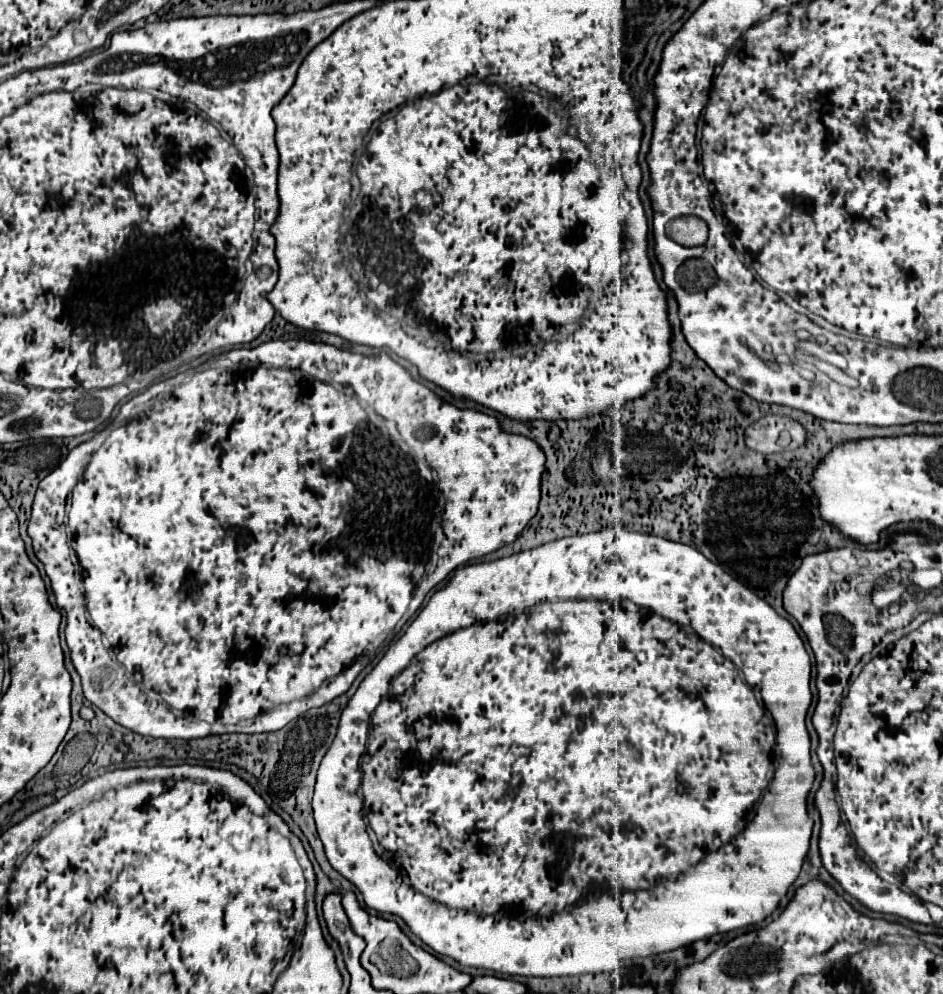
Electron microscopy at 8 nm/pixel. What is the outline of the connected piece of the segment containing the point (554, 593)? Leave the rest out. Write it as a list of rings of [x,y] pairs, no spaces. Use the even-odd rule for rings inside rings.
[[[605,528],[605,530],[599,530],[599,532],[591,532],[591,534],[581,534],[581,536],[569,536],[569,538],[561,538],[561,540],[555,540],[555,542],[549,542],[549,544],[543,544],[543,546],[537,546],[537,548],[533,548],[533,550],[525,550],[525,552],[519,552],[519,554],[513,554],[513,556],[509,556],[509,558],[501,558],[501,560],[495,560],[495,562],[483,562],[483,564],[471,564],[471,566],[465,566],[465,568],[459,568],[459,570],[457,570],[457,572],[455,572],[455,574],[453,574],[453,578],[451,578],[451,580],[449,580],[449,584],[447,584],[447,586],[443,586],[443,588],[441,588],[441,590],[437,590],[437,592],[435,592],[435,594],[433,594],[433,596],[431,596],[431,598],[429,598],[429,602],[427,602],[427,606],[425,606],[425,608],[423,608],[423,610],[421,610],[421,612],[419,612],[419,616],[417,616],[417,618],[415,618],[415,620],[413,620],[413,622],[411,622],[411,626],[409,626],[409,628],[407,628],[407,632],[405,632],[405,634],[403,634],[403,636],[401,636],[401,638],[399,638],[399,640],[397,640],[397,642],[395,642],[395,644],[393,644],[393,646],[391,646],[391,648],[389,648],[389,650],[387,650],[387,652],[385,652],[385,656],[383,656],[383,658],[381,658],[381,660],[379,660],[379,664],[377,664],[377,666],[375,666],[375,668],[373,668],[373,670],[371,670],[371,672],[369,672],[369,674],[367,674],[367,676],[365,676],[365,680],[363,680],[363,682],[361,682],[361,684],[359,684],[359,688],[357,688],[357,692],[355,692],[355,694],[353,694],[353,698],[351,698],[351,700],[349,700],[349,704],[347,704],[347,706],[345,706],[345,710],[343,710],[343,714],[341,714],[341,720],[339,720],[339,728],[337,728],[337,736],[335,736],[335,740],[333,740],[333,744],[331,744],[331,748],[329,748],[329,750],[327,750],[327,754],[325,754],[325,756],[323,756],[323,762],[321,762],[321,766],[319,766],[319,774],[317,774],[317,784],[315,784],[315,796],[313,796],[313,812],[315,812],[315,822],[317,822],[317,832],[319,832],[319,838],[321,838],[321,842],[323,842],[323,846],[325,846],[325,854],[327,854],[327,860],[329,860],[329,862],[331,862],[331,866],[333,866],[333,868],[335,868],[335,870],[337,870],[337,872],[339,872],[339,874],[343,874],[343,876],[345,876],[345,878],[347,878],[347,880],[349,880],[349,882],[353,882],[353,884],[355,884],[355,886],[357,886],[357,888],[359,888],[359,890],[361,890],[361,894],[363,894],[363,900],[365,900],[365,904],[367,904],[367,906],[369,906],[369,908],[373,908],[373,910],[377,910],[377,912],[383,912],[383,914],[393,914],[393,916],[399,916],[399,918],[403,918],[403,920],[405,920],[405,924],[407,924],[407,926],[409,926],[409,928],[411,928],[411,932],[413,932],[413,934],[415,934],[415,936],[419,936],[419,938],[421,938],[421,940],[423,940],[423,942],[425,942],[425,944],[427,944],[427,946],[431,946],[431,948],[433,948],[433,950],[435,950],[435,952],[439,952],[439,954],[443,954],[443,956],[449,956],[449,958],[453,958],[453,960],[457,960],[457,962],[459,962],[459,964],[463,964],[463,966],[473,966],[473,968],[485,968],[485,970],[493,970],[493,972],[501,972],[501,974],[509,974],[509,976],[575,976],[575,974],[587,974],[587,972],[613,972],[613,970],[617,970],[617,968],[619,968],[619,964],[621,964],[621,962],[623,962],[623,960],[629,960],[629,958],[639,958],[639,956],[653,956],[653,954],[661,954],[661,952],[669,952],[669,950],[675,950],[675,948],[681,948],[681,946],[687,946],[687,944],[693,944],[693,942],[697,942],[697,940],[705,940],[705,938],[711,938],[711,936],[715,936],[715,934],[723,934],[723,932],[731,932],[731,930],[737,930],[737,928],[745,928],[745,926],[751,926],[751,924],[759,924],[759,922],[763,922],[763,920],[765,920],[765,918],[769,918],[769,916],[771,916],[771,914],[773,914],[773,912],[775,912],[775,910],[777,910],[777,906],[779,906],[779,902],[781,902],[781,898],[783,898],[783,896],[785,896],[785,894],[787,894],[787,890],[789,890],[789,886],[791,886],[791,884],[793,884],[793,882],[795,882],[795,880],[797,880],[797,876],[799,876],[799,872],[801,872],[801,866],[803,866],[803,860],[805,860],[805,856],[807,856],[807,852],[809,852],[809,840],[811,840],[811,834],[813,834],[813,820],[811,820],[811,818],[809,818],[809,812],[807,812],[807,796],[809,796],[809,792],[811,792],[811,786],[813,786],[813,780],[815,780],[815,770],[813,770],[813,764],[811,764],[811,738],[809,738],[809,732],[807,732],[807,728],[805,728],[805,716],[807,716],[807,710],[809,710],[809,704],[811,704],[811,690],[809,690],[809,678],[811,678],[811,676],[809,676],[809,674],[811,674],[811,660],[809,660],[809,654],[807,654],[807,650],[805,650],[805,646],[803,646],[803,640],[801,640],[801,638],[799,638],[799,634],[797,634],[797,632],[795,632],[795,628],[793,628],[793,624],[791,624],[791,622],[789,622],[789,620],[785,620],[785,618],[781,618],[781,616],[779,616],[779,614],[777,614],[777,612],[775,612],[775,610],[773,610],[773,608],[771,608],[771,606],[769,606],[769,604],[767,604],[767,602],[765,602],[765,600],[761,600],[761,598],[759,598],[759,596],[757,596],[757,594],[753,594],[753,592],[751,592],[751,590],[749,590],[749,588],[745,588],[745,584],[741,584],[741,582],[739,582],[739,580],[735,580],[735,578],[733,578],[733,576],[731,576],[731,574],[727,574],[727,572],[725,572],[725,570],[723,570],[723,568],[721,568],[721,566],[717,566],[717,564],[713,564],[713,562],[711,562],[711,560],[707,560],[707,558],[705,558],[705,556],[703,556],[703,554],[701,554],[701,552],[699,552],[699,550],[697,550],[697,548],[693,548],[693,546],[687,546],[687,544],[679,544],[679,542],[671,542],[671,540],[665,540],[665,538],[657,538],[657,536],[651,536],[651,534],[639,534],[639,532],[627,532],[627,530],[623,530],[623,528]],[[685,618],[689,618],[689,626],[691,626],[691,628],[693,628],[693,630],[695,630],[695,632],[689,632],[689,628],[681,628],[681,626],[685,626]],[[741,672],[747,672],[747,684],[745,684],[745,678],[743,678],[743,676],[741,676]],[[749,686],[751,686],[751,688],[759,688],[759,692],[761,692],[761,698],[763,698],[763,706],[765,706],[765,708],[767,708],[767,710],[769,710],[769,712],[771,712],[771,716],[773,716],[773,720],[771,720],[771,716],[769,716],[769,712],[765,712],[765,708],[763,708],[763,706],[761,706],[761,704],[759,704],[759,702],[757,702],[757,698],[755,698],[755,694],[753,694],[753,690],[751,690],[751,688],[749,688]],[[763,790],[765,790],[765,794],[763,794],[763,798],[761,798],[761,804],[759,804],[759,806],[757,806],[757,814],[755,814],[755,818],[753,818],[753,820],[751,820],[751,822],[749,822],[749,824],[747,824],[747,828],[745,828],[745,816],[747,816],[747,814],[749,814],[749,812],[751,812],[751,810],[753,810],[753,806],[755,806],[755,802],[757,802],[757,800],[759,800],[759,796],[761,796],[761,792],[763,792]],[[361,802],[363,802],[363,812],[365,812],[365,818],[367,818],[367,824],[369,824],[369,826],[371,826],[371,828],[373,828],[373,832],[375,832],[375,834],[377,834],[377,838],[379,838],[379,844],[381,844],[381,848],[383,848],[383,854],[381,854],[381,856],[385,856],[385,858],[387,858],[387,860],[391,860],[391,862],[393,862],[393,866],[395,866],[395,868],[399,868],[399,870],[401,870],[401,872],[405,872],[405,876],[409,876],[409,878],[407,878],[407,880],[409,880],[409,884],[403,884],[403,880],[399,880],[399,870],[395,870],[395,868],[393,868],[393,866],[391,866],[391,864],[389,864],[389,862],[385,862],[385,860],[383,860],[383,858],[381,858],[381,856],[379,856],[379,854],[377,854],[377,852],[375,852],[375,848],[373,848],[373,844],[371,844],[371,840],[369,840],[369,834],[367,834],[367,824],[365,824],[365,820],[363,820],[363,816],[361,816]],[[673,874],[674,874],[674,880],[665,880],[665,882],[661,882],[661,884],[657,884],[657,886],[653,886],[653,884],[655,884],[655,882],[657,882],[657,880],[659,880],[659,878],[667,878],[667,876],[673,876]],[[615,882],[619,882],[619,884],[621,884],[621,886],[623,886],[623,888],[625,888],[625,890],[639,890],[639,891],[636,891],[636,892],[635,892],[635,891],[629,891],[629,892],[626,892],[626,891],[624,891],[624,892],[625,892],[625,893],[623,893],[623,892],[622,892],[622,893],[620,893],[620,894],[619,894],[619,896],[615,896],[615,894],[612,894],[612,893],[611,893],[611,892],[606,892],[606,893],[603,893],[603,894],[602,894],[602,895],[601,895],[601,896],[600,896],[600,897],[599,897],[599,898],[598,898],[598,899],[597,899],[597,900],[593,900],[593,898],[595,898],[595,896],[599,896],[599,890],[609,890],[609,886],[611,886],[611,884],[615,884]],[[451,908],[463,908],[463,910],[469,910],[469,912],[475,912],[475,914],[469,914],[469,912],[453,912],[453,910],[451,910]]]

